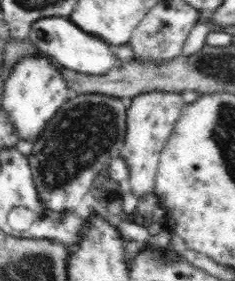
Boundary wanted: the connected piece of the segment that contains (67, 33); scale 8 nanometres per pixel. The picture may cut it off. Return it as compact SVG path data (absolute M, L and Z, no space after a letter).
M49 17L35 20L32 24L32 32L29 38L41 54L50 57L59 66L64 67L65 70L80 72L87 76L97 76L97 74L109 72L111 68L119 64L119 60L113 54L109 45L98 37L95 38L83 32L65 17Z

